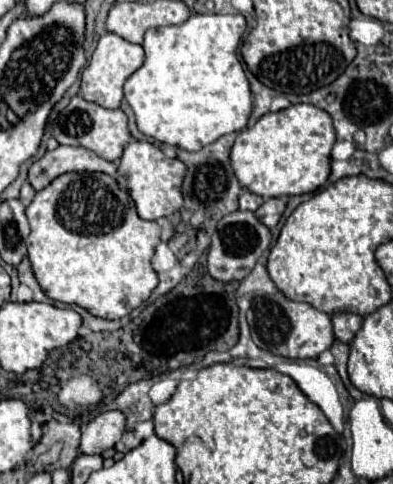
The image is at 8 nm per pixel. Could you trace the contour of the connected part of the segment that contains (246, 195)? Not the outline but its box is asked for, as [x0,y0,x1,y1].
[239,191,263,211]

